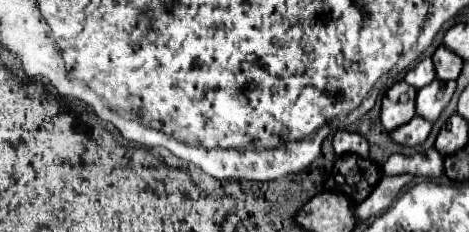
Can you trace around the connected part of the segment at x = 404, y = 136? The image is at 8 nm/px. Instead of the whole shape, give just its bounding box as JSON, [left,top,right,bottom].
[389,118,431,148]

